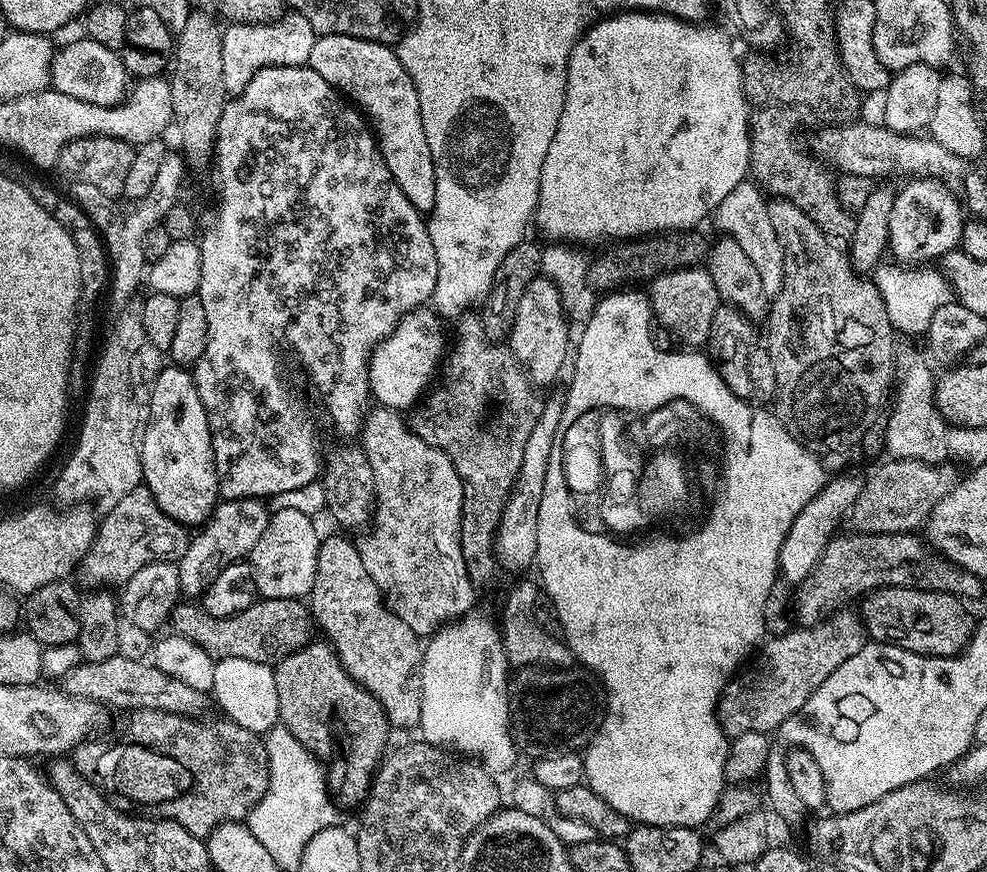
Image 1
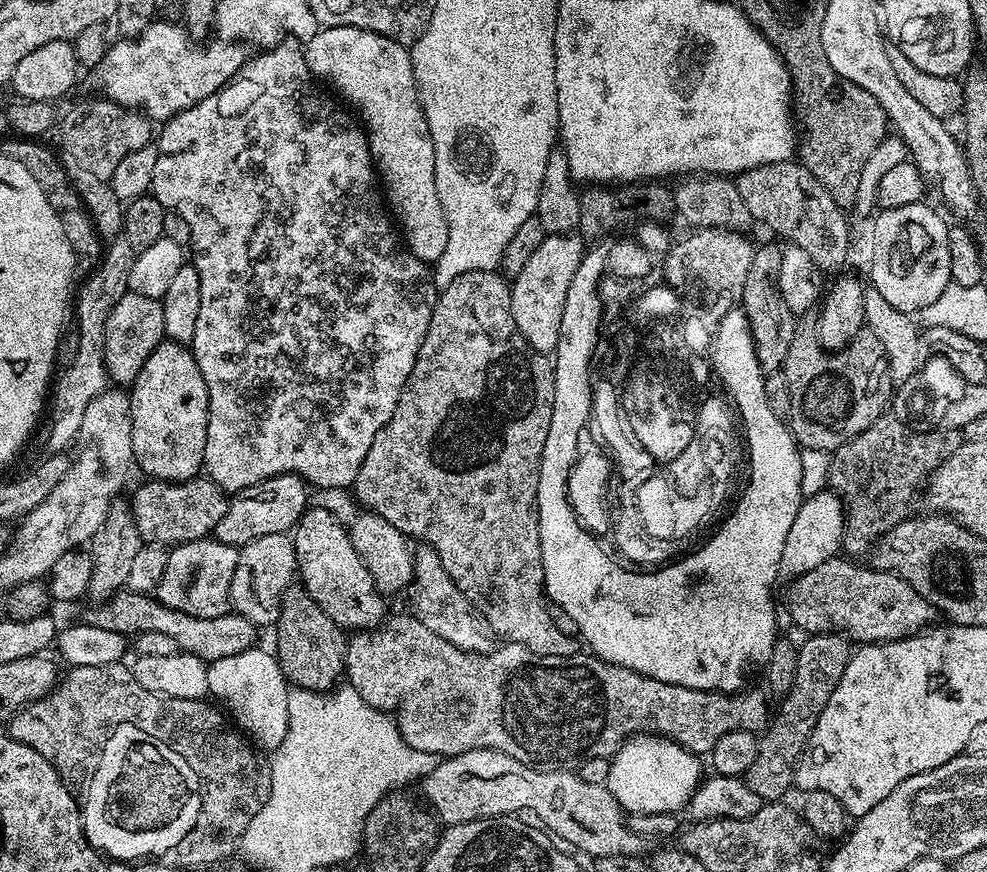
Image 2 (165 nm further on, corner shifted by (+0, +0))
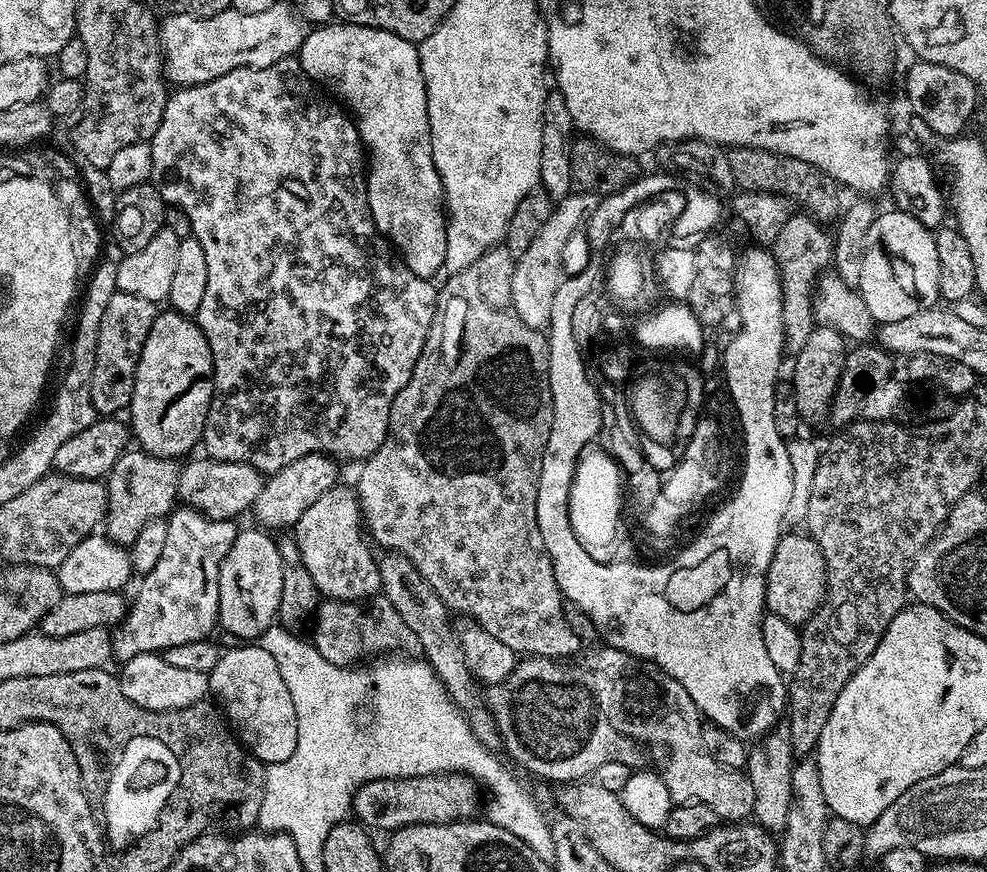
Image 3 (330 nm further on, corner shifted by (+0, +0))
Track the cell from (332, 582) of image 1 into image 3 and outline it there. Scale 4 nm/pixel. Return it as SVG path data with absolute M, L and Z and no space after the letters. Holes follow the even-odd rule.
M351 487L331 488L326 490L326 494L322 494L322 498L315 500L306 509L306 514L298 518L294 529L294 539L302 562L306 570L310 570L310 578L314 578L314 586L318 586L321 597L330 600L369 600L381 591L380 565L377 557L375 555L372 557L372 552L368 549L369 541L366 539L360 515L360 497Z

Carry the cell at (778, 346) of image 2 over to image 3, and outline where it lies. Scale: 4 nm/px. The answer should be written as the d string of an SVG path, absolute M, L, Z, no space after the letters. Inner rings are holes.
M793 214L788 217L786 226L778 230L778 238L770 245L770 251L776 260L776 269L780 272L782 286L782 330L784 331L784 350L794 358L798 350L806 343L812 329L817 327L814 314L814 285L818 277L833 263L833 233L828 232L821 221L813 216Z

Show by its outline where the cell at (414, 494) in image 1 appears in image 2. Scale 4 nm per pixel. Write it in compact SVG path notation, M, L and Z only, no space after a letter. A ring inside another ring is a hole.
M427 546L421 549L421 552L419 549L415 553L416 573L412 575L412 583L406 592L406 597L408 596L409 602L412 603L411 615L415 616L418 622L422 622L426 630L438 634L438 638L446 638L446 642L462 650L481 654L492 651L497 647L498 637L492 631L490 622L486 622L476 605L465 598L458 586L454 586L450 574L446 574L440 564L436 551Z

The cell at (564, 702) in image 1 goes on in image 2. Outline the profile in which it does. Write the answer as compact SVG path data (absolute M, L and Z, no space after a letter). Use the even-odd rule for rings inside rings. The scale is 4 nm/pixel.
M405 614L405 616L389 615L379 628L357 631L348 642L346 658L344 659L344 671L347 683L365 702L377 708L379 712L394 713L396 725L406 742L406 746L410 746L419 752L430 752L436 758L447 758L470 750L486 750L489 748L490 750L498 750L502 754L510 754L510 758L518 758L518 762L522 762L531 768L540 768L543 772L576 770L579 769L582 762L586 762L586 758L602 758L603 756L611 758L615 756L617 750L626 741L640 734L636 732L657 732L660 735L657 737L678 744L681 748L685 748L687 752L693 754L704 752L704 754L708 754L711 753L714 742L718 742L718 738L722 738L734 730L760 734L767 729L770 723L770 712L768 716L769 697L764 692L765 697L760 692L748 692L749 690L729 694L726 692L707 692L706 690L687 688L686 686L674 686L666 682L658 682L654 678L643 676L629 668L611 664L591 654L543 656L526 650L521 644L507 642L501 643L492 651L483 654L467 652L450 642L446 642L446 638L438 638L438 634L426 630L426 626L422 626L422 622L418 622L415 616L411 614Z

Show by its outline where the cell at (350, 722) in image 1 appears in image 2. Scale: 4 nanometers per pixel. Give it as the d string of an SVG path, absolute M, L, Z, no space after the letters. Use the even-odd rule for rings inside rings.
M293 582L284 591L280 617L276 620L274 631L274 655L289 685L315 692L327 692L337 687L336 679L345 675L344 659L349 637L345 629L334 623L330 614L326 614L326 610L322 610L322 606L318 606L318 602L310 598L303 584Z

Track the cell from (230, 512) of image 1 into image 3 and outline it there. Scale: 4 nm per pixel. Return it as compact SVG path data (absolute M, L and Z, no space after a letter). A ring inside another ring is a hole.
M315 452L306 454L302 458L290 462L290 466L282 466L282 470L271 473L264 481L262 494L258 494L258 498L250 509L251 515L256 515L255 523L264 530L295 529L298 518L302 518L302 514L306 514L306 509L315 500L322 498L322 494L326 494L326 490L337 487L335 466L337 467L333 457L326 456L323 452Z

